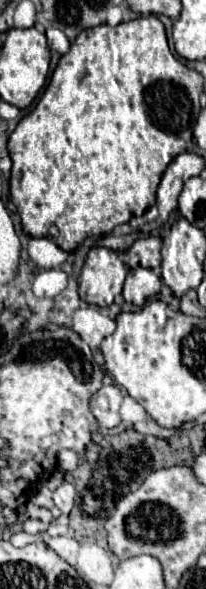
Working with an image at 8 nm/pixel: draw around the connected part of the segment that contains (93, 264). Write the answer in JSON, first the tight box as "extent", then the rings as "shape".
{"extent":[80,246,126,306],"shape":[[[96,246],[88,252],[86,262],[82,266],[80,300],[84,300],[86,304],[94,304],[94,306],[110,306],[114,302],[114,296],[122,292],[124,278],[126,278],[126,268],[124,268],[124,262],[120,260],[118,252],[104,248],[104,246]]]}

